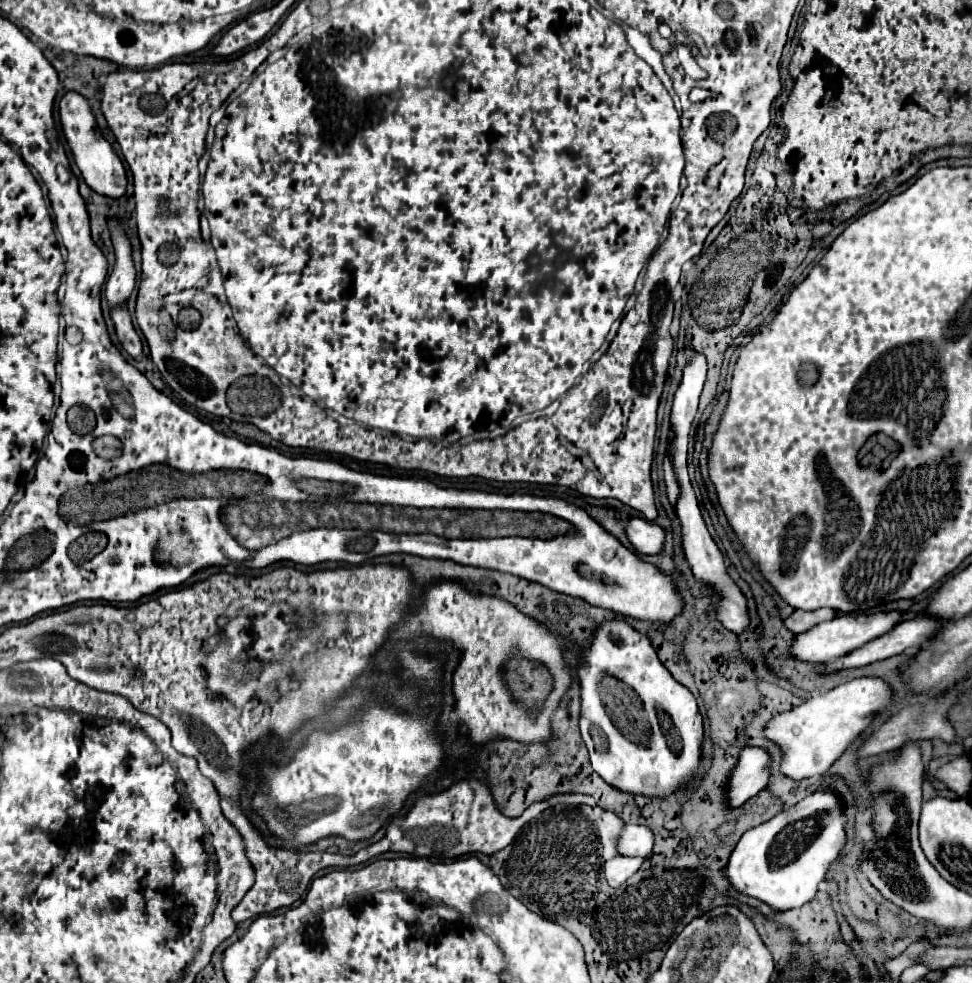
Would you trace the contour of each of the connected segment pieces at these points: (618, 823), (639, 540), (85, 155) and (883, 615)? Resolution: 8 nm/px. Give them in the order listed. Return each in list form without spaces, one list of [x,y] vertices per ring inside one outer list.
[[[595,812],[595,822],[597,822],[597,836],[603,844],[603,858],[609,860],[613,856],[617,856],[617,842],[619,842],[619,836],[621,836],[621,830],[625,828],[625,822],[613,814],[613,812]]]
[[[631,518],[627,536],[639,554],[659,554],[665,544],[665,530],[645,518]]]
[[[65,92],[59,100],[59,120],[61,120],[61,128],[63,134],[67,138],[67,144],[71,148],[71,154],[75,158],[77,168],[81,170],[85,182],[99,194],[105,194],[109,198],[119,198],[125,194],[127,188],[127,176],[125,176],[125,168],[117,156],[117,152],[113,150],[113,146],[103,138],[103,134],[99,132],[99,128],[95,128],[95,116],[91,112],[89,100],[77,92]]]
[[[889,610],[889,612],[877,612],[877,614],[837,614],[837,618],[823,622],[809,632],[797,634],[795,642],[791,646],[791,654],[797,656],[799,660],[805,662],[831,662],[835,658],[841,658],[845,654],[851,654],[853,650],[865,646],[867,642],[887,634],[901,622],[901,612],[899,610]]]

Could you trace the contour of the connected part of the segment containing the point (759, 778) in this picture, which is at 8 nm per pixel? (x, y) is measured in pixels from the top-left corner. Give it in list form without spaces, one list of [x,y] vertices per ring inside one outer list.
[[[747,746],[741,752],[739,762],[731,772],[731,778],[727,784],[727,790],[729,790],[727,802],[731,804],[731,808],[739,808],[745,800],[753,798],[759,790],[767,786],[771,776],[771,762],[773,758],[767,748]]]

